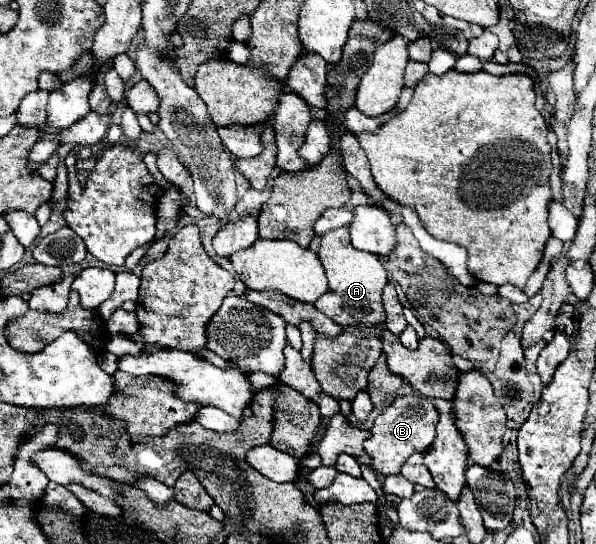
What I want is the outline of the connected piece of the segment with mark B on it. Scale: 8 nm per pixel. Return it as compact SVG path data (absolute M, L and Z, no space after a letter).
M401 395L387 405L379 417L373 423L373 435L365 441L365 451L373 455L373 463L377 463L377 469L383 475L393 475L401 471L401 465L405 459L413 453L423 453L427 451L429 443L433 441L435 435L435 423L439 419L439 413L429 397L421 395Z

